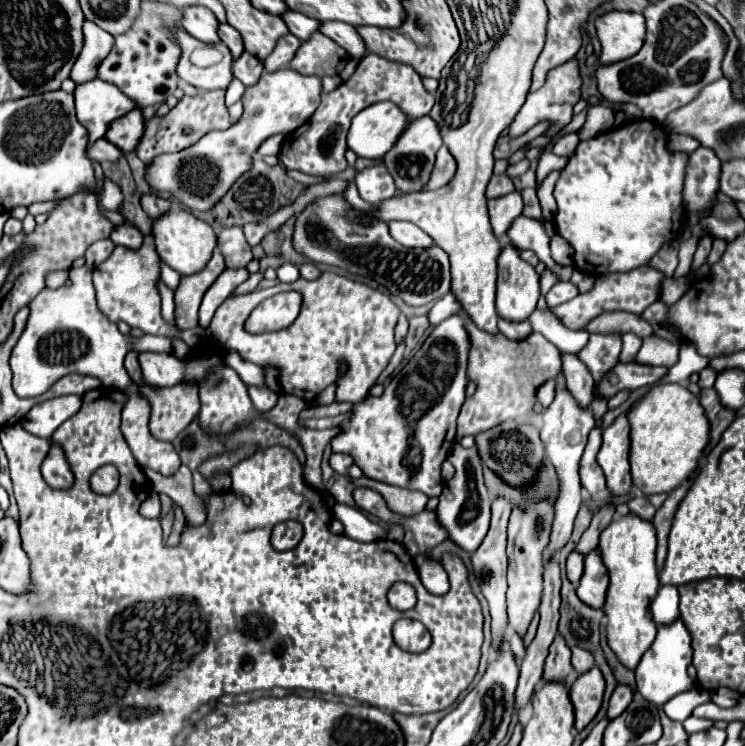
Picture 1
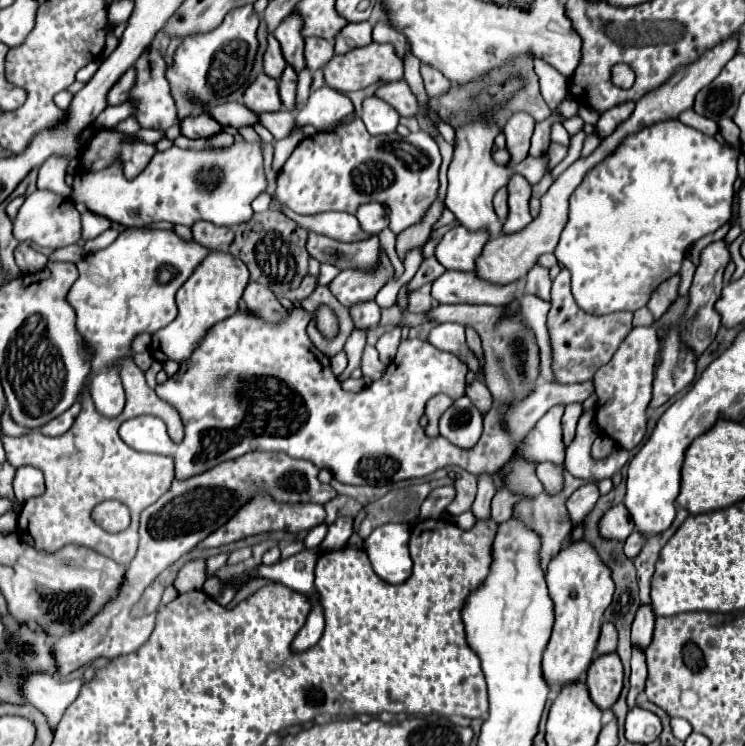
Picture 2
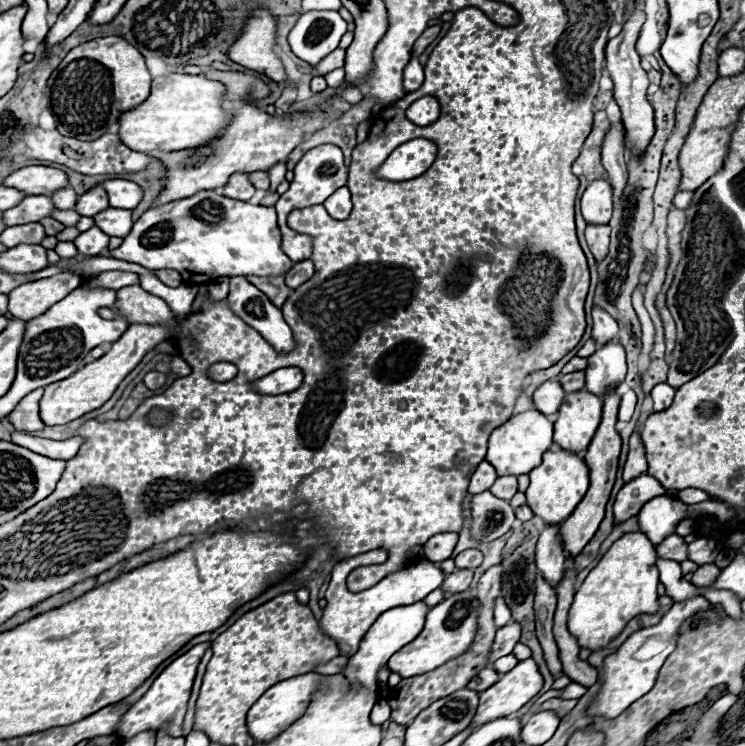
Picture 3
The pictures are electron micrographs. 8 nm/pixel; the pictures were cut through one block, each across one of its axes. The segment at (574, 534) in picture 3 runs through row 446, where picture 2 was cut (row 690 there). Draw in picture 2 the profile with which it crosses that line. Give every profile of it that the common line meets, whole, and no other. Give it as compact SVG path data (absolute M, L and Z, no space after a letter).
M616 654L598 656L588 668L586 686L592 702L600 710L608 710L622 690L622 662Z

